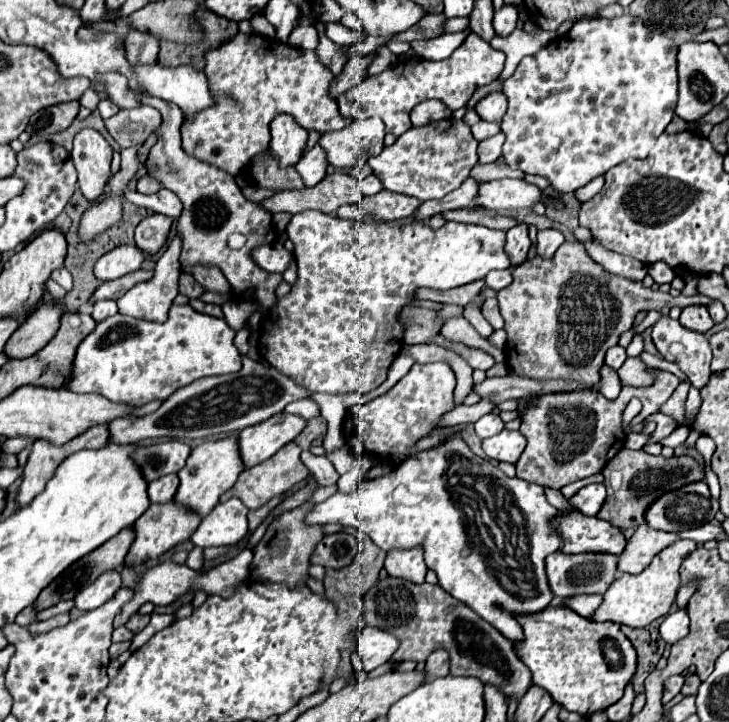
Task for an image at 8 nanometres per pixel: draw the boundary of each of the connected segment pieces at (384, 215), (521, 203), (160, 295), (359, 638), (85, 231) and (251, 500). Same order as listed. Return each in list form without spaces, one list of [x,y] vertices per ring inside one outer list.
[[[383,189],[371,197],[363,197],[357,205],[343,205],[341,209],[337,209],[337,217],[363,221],[367,215],[373,215],[375,219],[395,221],[413,215],[419,209],[419,205],[421,201],[417,201],[415,197],[405,197]]]
[[[499,179],[485,181],[479,187],[479,197],[469,207],[487,209],[533,209],[537,203],[549,205],[553,209],[565,209],[565,203],[557,197],[545,195],[537,185],[523,179]]]
[[[175,233],[175,237],[171,239],[167,251],[159,257],[159,261],[155,263],[155,273],[149,281],[137,283],[133,289],[129,289],[119,301],[119,313],[121,315],[129,315],[129,317],[137,317],[137,319],[147,319],[147,321],[165,321],[169,307],[177,295],[177,281],[179,281],[179,273],[181,273],[181,265],[179,265],[179,253],[181,253],[181,235]]]
[[[369,625],[353,631],[353,641],[355,641],[356,651],[363,661],[365,673],[387,663],[399,647],[399,641],[391,633],[369,627]]]
[[[137,145],[135,149],[123,149],[121,151],[121,167],[107,181],[107,185],[109,185],[107,197],[101,199],[101,201],[97,201],[97,203],[93,203],[81,215],[77,233],[79,233],[79,239],[83,243],[93,241],[97,235],[101,235],[103,231],[107,231],[109,227],[113,227],[115,223],[121,221],[121,217],[123,217],[125,189],[135,179],[137,169],[141,167],[139,149],[141,149],[141,145]]]
[[[293,441],[287,443],[287,445],[283,445],[283,447],[281,447],[273,457],[269,457],[267,461],[263,461],[263,463],[251,467],[251,469],[245,469],[245,471],[239,475],[237,483],[235,483],[227,493],[223,493],[221,501],[227,501],[227,499],[231,499],[231,497],[239,497],[251,511],[257,511],[259,507],[267,505],[273,497],[285,493],[287,489],[291,489],[293,485],[301,483],[301,481],[309,475],[309,469],[301,463],[299,455],[301,455],[301,447],[295,445]]]

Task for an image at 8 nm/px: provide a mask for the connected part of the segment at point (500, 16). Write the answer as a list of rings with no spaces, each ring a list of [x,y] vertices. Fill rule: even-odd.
[[[505,5],[501,11],[495,13],[493,17],[493,27],[495,27],[495,33],[501,35],[501,37],[507,37],[515,31],[517,27],[517,11],[513,5]]]

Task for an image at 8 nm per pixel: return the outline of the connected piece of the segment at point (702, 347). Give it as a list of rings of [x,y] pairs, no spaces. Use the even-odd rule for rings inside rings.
[[[661,317],[653,325],[653,343],[667,361],[679,365],[691,385],[701,389],[709,381],[712,349],[703,333],[689,331],[671,317]]]

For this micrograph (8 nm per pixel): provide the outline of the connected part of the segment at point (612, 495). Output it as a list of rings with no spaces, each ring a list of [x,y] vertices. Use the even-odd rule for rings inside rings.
[[[625,447],[605,465],[603,473],[609,473],[609,495],[597,517],[619,529],[639,527],[645,521],[645,509],[665,491],[673,491],[691,481],[705,479],[705,469],[693,457],[665,459],[663,455],[651,455],[643,449],[631,451]]]

